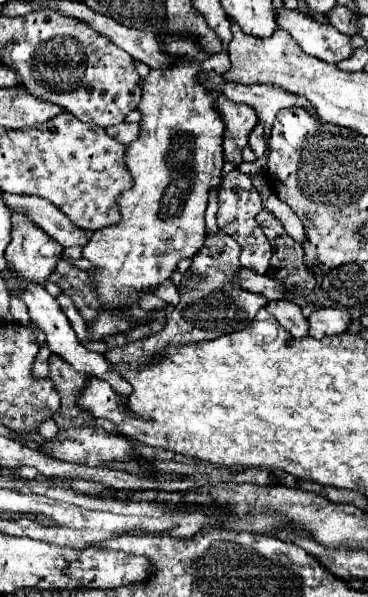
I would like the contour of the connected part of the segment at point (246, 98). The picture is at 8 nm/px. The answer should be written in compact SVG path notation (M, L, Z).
M209 73L205 75L205 79L201 79L201 83L209 89L217 89L221 91L227 99L235 101L235 103L247 103L251 107L255 107L257 117L263 125L265 131L265 139L267 139L267 153L269 153L269 133L273 127L273 119L275 115L285 109L285 107L303 107L305 111L309 111L317 121L319 115L315 115L315 109L311 107L311 103L307 103L307 99L289 93L281 87L275 85L241 85L241 83L229 83L225 81L221 75Z

